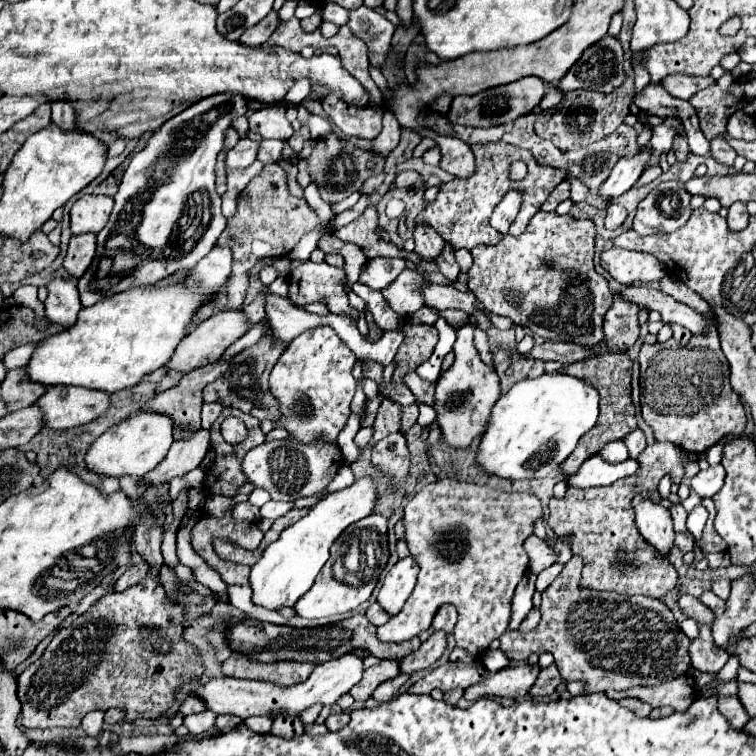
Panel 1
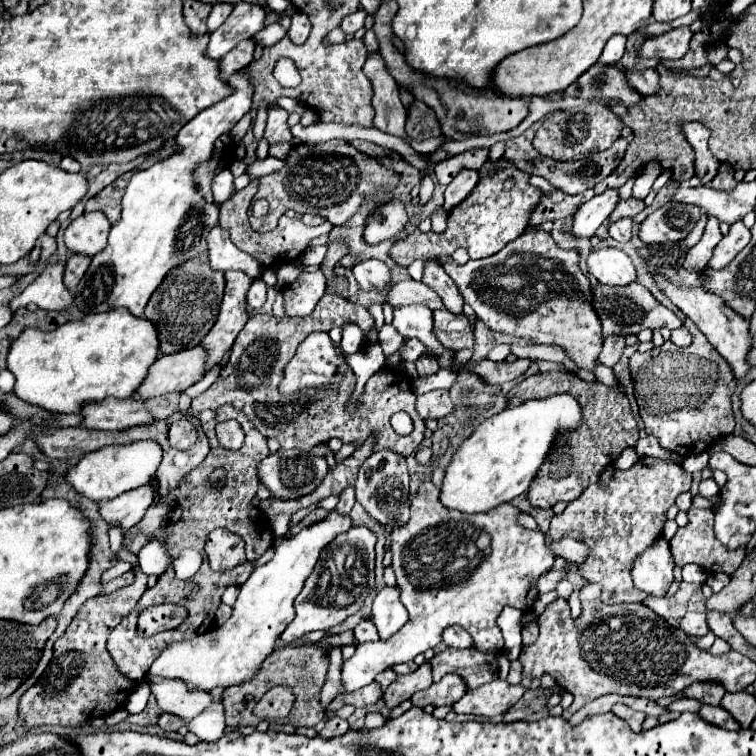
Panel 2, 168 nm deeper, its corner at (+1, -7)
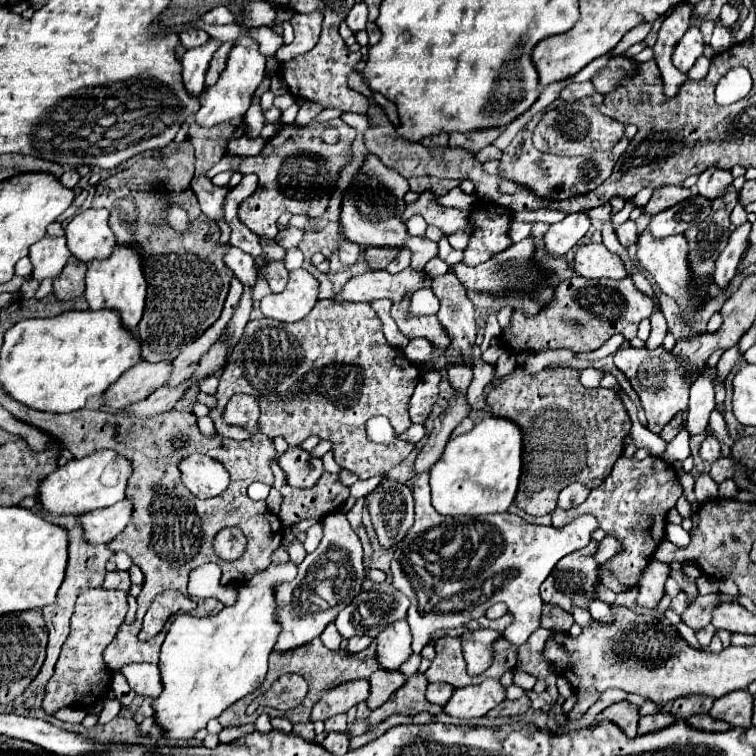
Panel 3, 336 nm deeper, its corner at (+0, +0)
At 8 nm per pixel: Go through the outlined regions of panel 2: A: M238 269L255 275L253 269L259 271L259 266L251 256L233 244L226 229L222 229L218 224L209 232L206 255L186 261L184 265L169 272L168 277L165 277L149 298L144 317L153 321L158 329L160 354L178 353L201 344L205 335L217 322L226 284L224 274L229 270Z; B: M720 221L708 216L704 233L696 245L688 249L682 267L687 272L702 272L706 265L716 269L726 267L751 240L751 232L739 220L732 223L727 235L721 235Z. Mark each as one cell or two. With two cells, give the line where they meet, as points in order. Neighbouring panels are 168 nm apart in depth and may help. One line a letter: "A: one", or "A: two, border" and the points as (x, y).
A: two, border (206, 254), (209, 266), (223, 274)
B: two, border (724, 236), (714, 247), (708, 264)

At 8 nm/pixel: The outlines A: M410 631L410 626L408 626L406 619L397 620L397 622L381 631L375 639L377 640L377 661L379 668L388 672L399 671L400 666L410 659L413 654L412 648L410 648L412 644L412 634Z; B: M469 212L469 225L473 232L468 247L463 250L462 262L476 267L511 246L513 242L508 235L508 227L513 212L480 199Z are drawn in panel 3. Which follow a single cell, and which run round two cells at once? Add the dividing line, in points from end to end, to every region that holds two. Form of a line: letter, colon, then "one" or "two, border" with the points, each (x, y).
A: one
B: one

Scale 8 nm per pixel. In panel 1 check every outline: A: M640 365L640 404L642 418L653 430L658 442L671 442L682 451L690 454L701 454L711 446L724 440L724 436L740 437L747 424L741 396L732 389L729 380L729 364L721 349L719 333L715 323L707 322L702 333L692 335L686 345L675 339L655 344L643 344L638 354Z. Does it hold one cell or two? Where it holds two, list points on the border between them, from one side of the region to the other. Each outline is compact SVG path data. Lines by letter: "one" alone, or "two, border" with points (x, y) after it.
A: one

